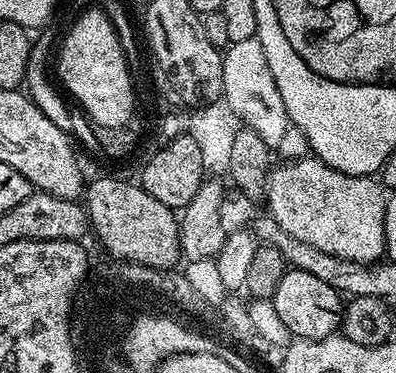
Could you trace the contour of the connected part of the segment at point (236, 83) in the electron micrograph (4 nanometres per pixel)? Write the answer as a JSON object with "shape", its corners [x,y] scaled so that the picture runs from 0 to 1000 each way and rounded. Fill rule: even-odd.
{"shape":[[[652,97],[588,110],[563,145],[563,255],[596,316],[621,343],[649,351],[662,381],[687,394],[710,383],[727,340],[720,276],[710,276],[710,244],[689,223],[689,190],[679,190],[679,158],[669,158],[669,126],[659,126]]]}

